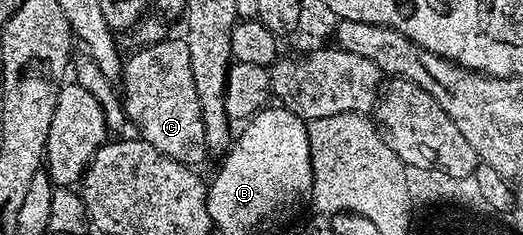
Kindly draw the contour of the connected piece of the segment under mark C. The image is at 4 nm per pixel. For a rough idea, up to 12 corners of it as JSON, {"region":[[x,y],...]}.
{"region":[[183,37],[123,63],[123,111],[158,152],[206,158]]}

